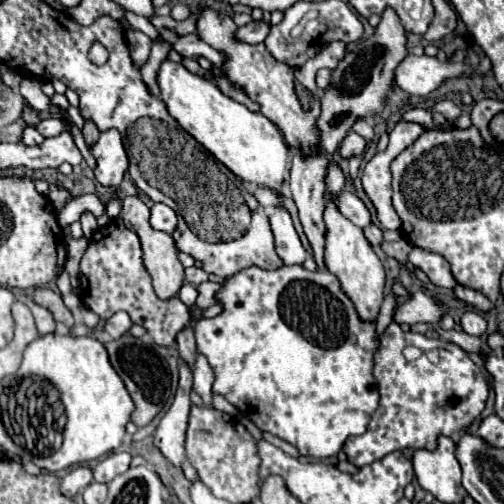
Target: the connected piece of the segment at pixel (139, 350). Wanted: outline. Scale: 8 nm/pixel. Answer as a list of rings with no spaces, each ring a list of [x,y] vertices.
[[[126,333],[120,339],[110,339],[104,343],[104,347],[108,349],[110,355],[110,363],[116,369],[116,373],[120,375],[120,379],[124,381],[136,409],[132,413],[132,423],[136,423],[138,427],[148,425],[164,407],[164,389],[170,383],[170,371],[166,371],[166,363],[164,359],[154,351],[152,345],[132,337],[130,333]]]

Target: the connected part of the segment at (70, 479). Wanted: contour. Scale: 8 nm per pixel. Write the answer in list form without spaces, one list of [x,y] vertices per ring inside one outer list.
[[[78,467],[72,469],[60,483],[60,491],[64,497],[74,497],[76,493],[80,493],[84,487],[88,487],[92,483],[92,471],[88,467]]]

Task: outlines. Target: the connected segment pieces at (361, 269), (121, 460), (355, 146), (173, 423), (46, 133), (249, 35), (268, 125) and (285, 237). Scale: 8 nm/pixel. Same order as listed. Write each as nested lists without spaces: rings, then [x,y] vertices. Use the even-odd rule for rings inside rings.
[[[332,201],[326,203],[324,221],[326,221],[326,267],[328,271],[338,277],[340,287],[348,295],[348,299],[354,303],[358,317],[362,321],[376,321],[380,303],[384,299],[384,281],[386,281],[382,261],[372,251],[362,229],[352,225],[342,213],[338,213]]]
[[[116,451],[104,457],[96,467],[94,467],[94,481],[96,483],[110,483],[116,475],[122,475],[130,467],[130,453],[126,451]]]
[[[352,131],[352,133],[348,133],[348,137],[342,141],[342,145],[340,145],[340,155],[342,155],[344,159],[356,157],[356,155],[362,155],[362,153],[364,153],[364,147],[366,147],[366,139]]]
[[[180,359],[180,383],[174,397],[172,407],[166,411],[166,415],[160,419],[154,443],[162,451],[162,455],[172,465],[182,465],[184,457],[184,429],[188,425],[188,413],[190,413],[190,391],[192,391],[192,371],[190,367]]]
[[[42,119],[40,123],[38,123],[38,133],[42,135],[42,137],[56,137],[56,135],[60,135],[62,131],[64,131],[64,123],[60,121],[60,119]]]
[[[252,21],[250,25],[238,27],[234,33],[234,39],[244,41],[248,45],[258,45],[264,41],[264,37],[270,33],[270,27],[264,21]]]
[[[168,59],[162,61],[156,81],[160,87],[160,99],[166,103],[168,113],[220,163],[224,163],[246,183],[280,189],[290,171],[290,151],[282,133],[270,119],[266,119],[262,113],[248,111],[232,97],[220,93],[214,81],[190,73],[182,63]]]
[[[276,205],[270,213],[270,227],[274,233],[274,243],[276,243],[276,253],[286,265],[300,265],[306,259],[306,251],[298,239],[292,217],[286,207]]]

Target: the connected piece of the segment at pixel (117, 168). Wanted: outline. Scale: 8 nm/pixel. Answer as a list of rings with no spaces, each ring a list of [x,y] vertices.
[[[116,129],[100,133],[98,143],[90,151],[98,163],[94,169],[96,181],[104,187],[118,187],[128,169],[128,157],[120,133],[116,133]]]

